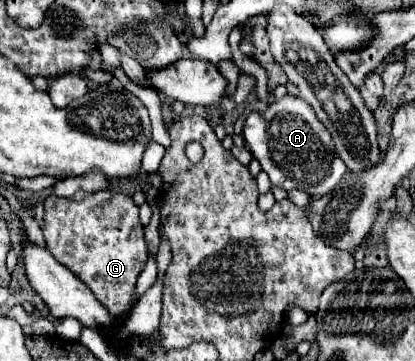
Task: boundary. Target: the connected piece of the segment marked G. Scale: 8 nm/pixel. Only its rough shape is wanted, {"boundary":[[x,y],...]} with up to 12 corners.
{"boundary":[[119,192],[45,198],[53,258],[127,314],[149,258]]}

